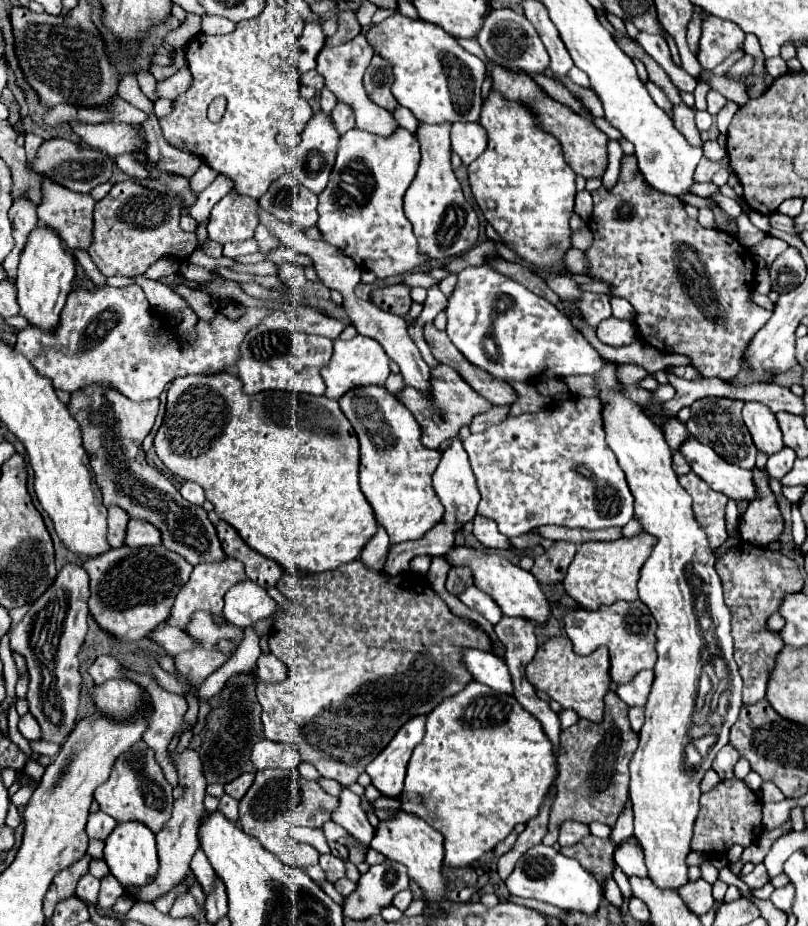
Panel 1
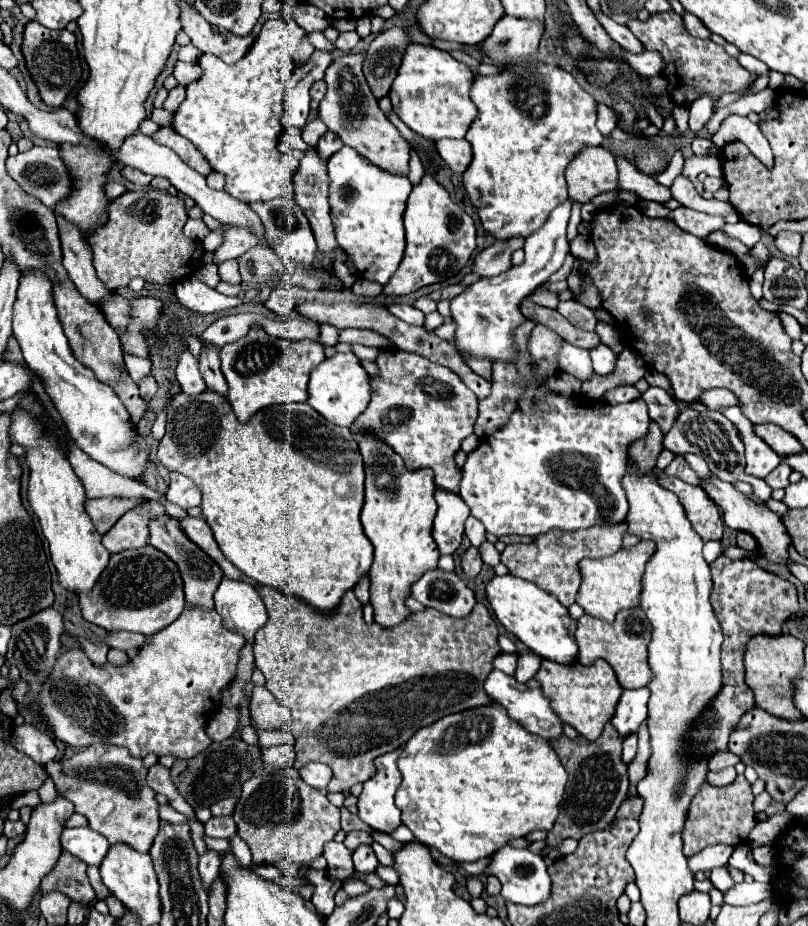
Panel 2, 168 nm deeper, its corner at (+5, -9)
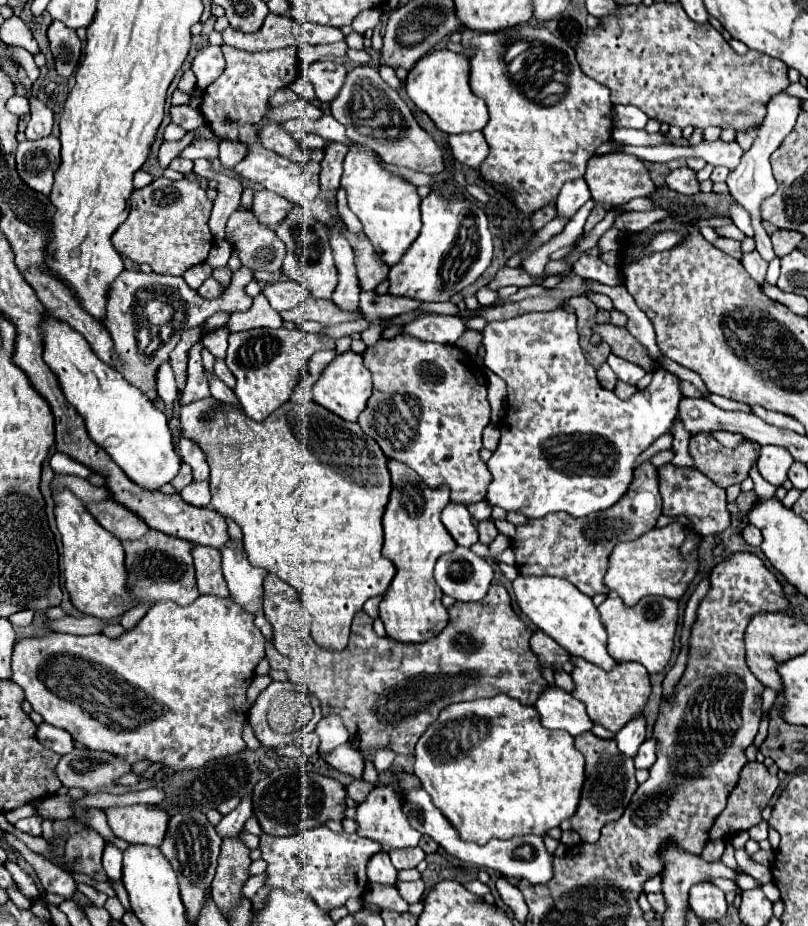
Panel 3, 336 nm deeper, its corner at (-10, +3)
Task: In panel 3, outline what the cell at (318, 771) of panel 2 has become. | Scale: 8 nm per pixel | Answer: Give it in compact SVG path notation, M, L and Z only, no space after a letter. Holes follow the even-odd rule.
M324 716L316 730L314 730L318 736L320 736L320 752L328 752L332 748L336 748L338 744L346 742L350 736L348 736L348 730L346 726L342 724L340 716Z

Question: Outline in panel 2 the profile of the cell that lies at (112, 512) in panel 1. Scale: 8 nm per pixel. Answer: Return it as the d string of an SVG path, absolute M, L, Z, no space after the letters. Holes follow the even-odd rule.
M95 498L85 502L85 510L91 516L95 528L99 534L105 534L113 528L113 524L133 506L133 500L123 500L123 498Z

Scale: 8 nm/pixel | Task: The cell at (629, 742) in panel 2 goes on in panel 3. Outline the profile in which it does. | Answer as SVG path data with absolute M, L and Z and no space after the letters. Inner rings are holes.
M646 740L646 742L640 746L640 752L636 754L636 760L634 760L634 766L636 766L636 768L648 770L648 768L654 764L654 760L656 760L654 746L656 746L654 740Z

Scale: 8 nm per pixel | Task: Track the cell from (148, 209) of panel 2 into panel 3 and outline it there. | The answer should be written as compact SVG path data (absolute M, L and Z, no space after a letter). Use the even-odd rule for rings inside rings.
M158 178L132 194L132 210L124 224L114 232L114 248L136 264L150 264L158 274L182 276L188 268L202 264L212 248L208 228L212 202L196 180Z

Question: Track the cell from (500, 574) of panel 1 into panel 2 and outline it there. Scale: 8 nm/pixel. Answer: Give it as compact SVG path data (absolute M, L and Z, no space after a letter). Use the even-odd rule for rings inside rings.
M511 574L507 576L493 576L487 586L485 594L489 600L489 606L497 620L505 626L507 632L511 632L515 638L519 638L529 650L535 654L561 662L561 664L575 664L577 662L577 644L573 638L577 622L571 620L565 606L557 602L557 598L549 596L541 588L537 588L533 582L515 578Z

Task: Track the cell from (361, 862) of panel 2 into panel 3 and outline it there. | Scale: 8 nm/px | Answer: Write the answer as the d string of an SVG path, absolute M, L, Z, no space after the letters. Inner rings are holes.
M382 852L374 854L372 860L368 862L368 880L386 884L386 886L394 886L396 878L398 878L398 870L392 866L390 856L384 856Z

